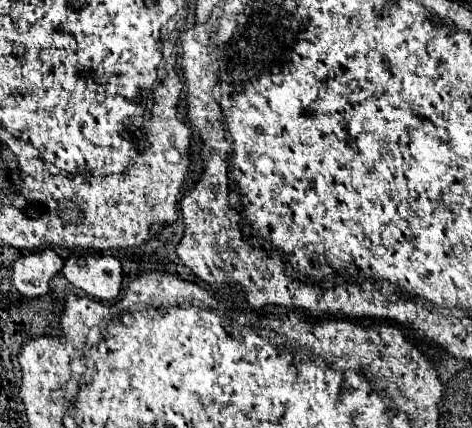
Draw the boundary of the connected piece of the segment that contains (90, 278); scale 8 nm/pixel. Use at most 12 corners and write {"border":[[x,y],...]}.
{"border":[[71,255],[63,275],[93,299],[121,293],[111,255]]}

